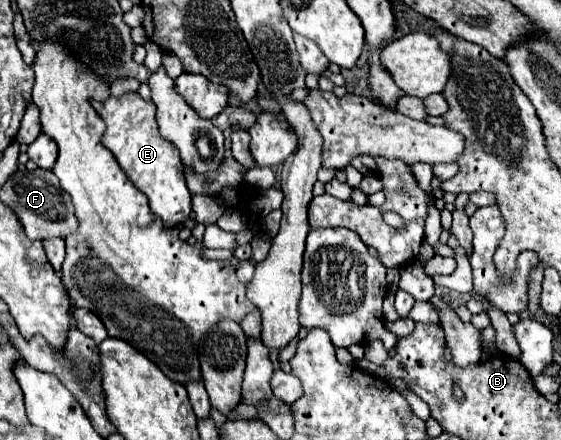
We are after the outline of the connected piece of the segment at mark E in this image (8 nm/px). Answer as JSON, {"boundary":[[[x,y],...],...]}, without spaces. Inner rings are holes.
{"boundary":[[[124,93],[120,97],[108,97],[102,103],[92,99],[92,107],[98,111],[98,115],[104,119],[108,127],[102,145],[112,151],[130,183],[148,197],[150,209],[166,223],[166,227],[172,227],[174,223],[182,223],[184,219],[188,219],[192,211],[192,197],[186,187],[182,159],[176,147],[172,147],[168,141],[160,137],[154,119],[156,105],[152,101],[144,101],[138,93]]]}

